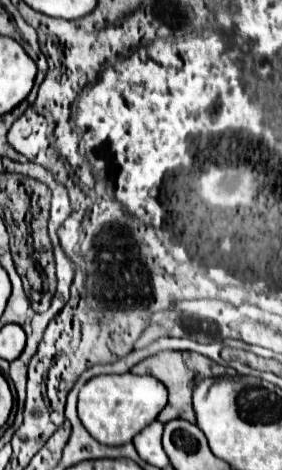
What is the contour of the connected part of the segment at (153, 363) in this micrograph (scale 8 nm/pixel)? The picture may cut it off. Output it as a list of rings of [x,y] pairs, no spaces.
[[[163,351],[163,353],[151,355],[141,363],[147,369],[147,373],[157,377],[161,383],[165,383],[169,391],[169,403],[165,405],[165,409],[157,419],[161,423],[167,423],[171,419],[195,421],[193,401],[189,397],[195,389],[195,377],[187,367],[187,353]]]

